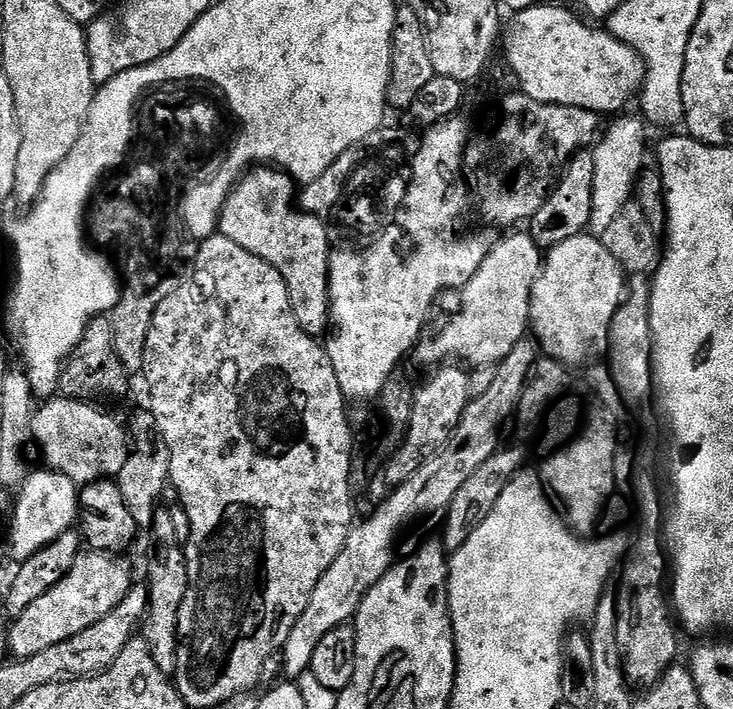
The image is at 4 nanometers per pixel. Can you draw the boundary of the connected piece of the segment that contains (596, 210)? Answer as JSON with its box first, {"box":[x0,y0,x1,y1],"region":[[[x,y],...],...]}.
{"box":[588,119,645,237],"region":[[[643,119],[616,120],[607,125],[606,131],[601,135],[595,145],[592,157],[594,158],[594,206],[590,209],[590,222],[588,223],[591,235],[603,237],[610,222],[618,218],[625,206],[633,199],[636,178],[645,167],[644,161],[644,128]]]}

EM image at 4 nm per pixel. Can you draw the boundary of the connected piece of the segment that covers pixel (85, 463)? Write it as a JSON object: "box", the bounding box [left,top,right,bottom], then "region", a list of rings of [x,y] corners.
{"box":[32,398,129,486],"region":[[[48,398],[44,404],[35,409],[32,418],[32,438],[44,452],[48,459],[47,467],[51,471],[60,472],[69,477],[77,486],[93,484],[96,480],[105,478],[116,478],[122,466],[126,464],[129,445],[126,443],[126,428],[122,423],[116,424],[112,416],[107,416],[104,412],[99,412],[97,405],[83,400],[70,400],[67,398]]]}

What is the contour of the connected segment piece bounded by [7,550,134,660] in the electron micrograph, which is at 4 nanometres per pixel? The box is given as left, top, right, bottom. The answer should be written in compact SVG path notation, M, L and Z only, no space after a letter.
M85 551L74 562L70 574L54 586L54 590L46 590L38 602L30 602L26 610L11 621L8 635L8 649L17 660L30 658L30 654L38 654L58 642L66 642L66 638L74 638L74 634L82 634L94 622L106 618L110 610L114 610L122 602L122 598L134 583L132 568L116 554Z

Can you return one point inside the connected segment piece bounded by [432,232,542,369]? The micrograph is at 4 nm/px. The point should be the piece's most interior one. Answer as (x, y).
(494, 306)

